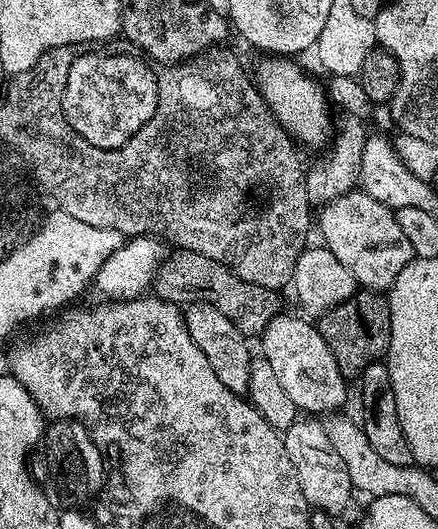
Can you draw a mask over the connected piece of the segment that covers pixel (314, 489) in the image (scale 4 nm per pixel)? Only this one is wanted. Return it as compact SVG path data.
M296 418L287 427L286 432L282 433L285 454L289 454L289 462L293 462L297 470L297 482L301 482L301 494L305 494L308 505L323 512L339 512L353 497L349 470L345 470L341 454L333 450L326 427L315 420L318 419Z

